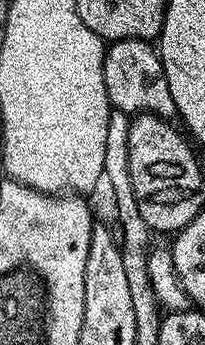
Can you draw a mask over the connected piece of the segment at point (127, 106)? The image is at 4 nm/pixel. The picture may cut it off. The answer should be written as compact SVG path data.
M114 40L104 52L103 76L105 77L106 93L110 97L114 110L123 111L128 115L153 114L166 120L170 120L176 114L173 93L169 93L169 83L165 78L164 65L160 61L158 50L148 40Z

